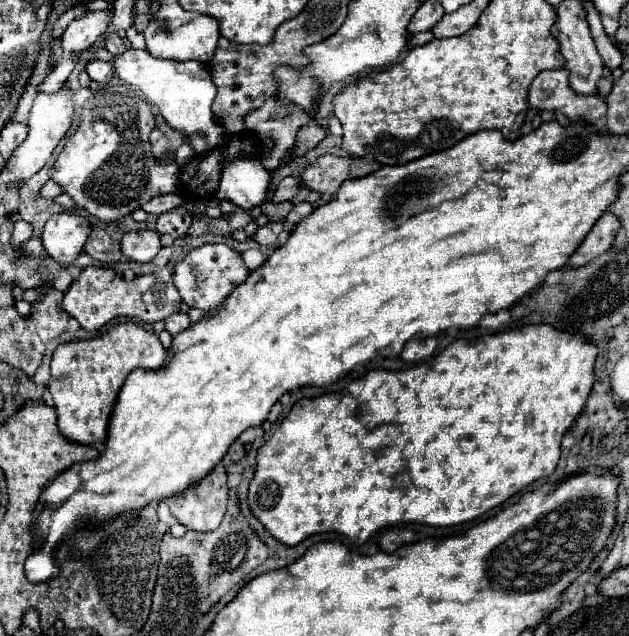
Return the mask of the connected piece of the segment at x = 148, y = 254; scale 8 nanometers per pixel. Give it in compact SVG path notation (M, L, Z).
M133 230L123 236L121 250L135 262L151 262L161 250L161 240L153 230Z

